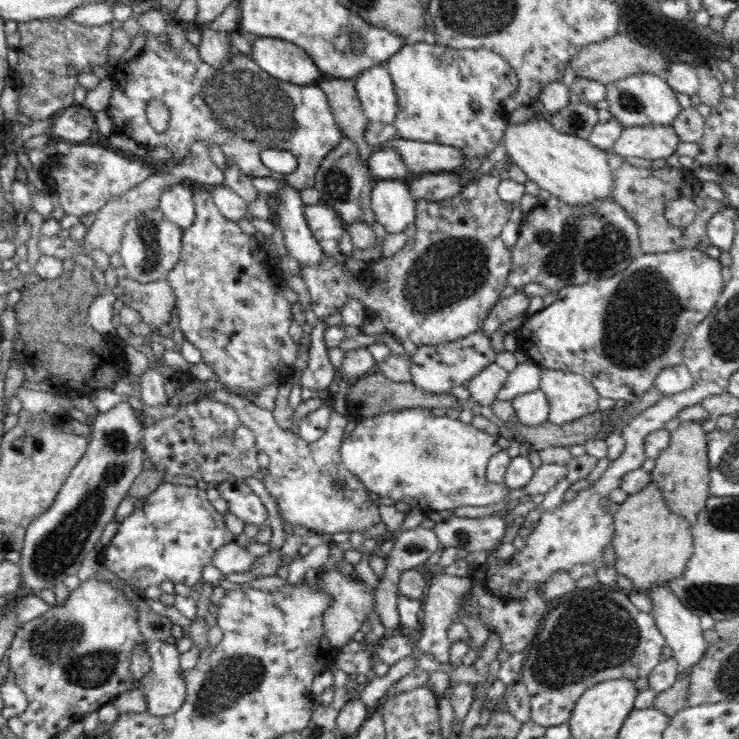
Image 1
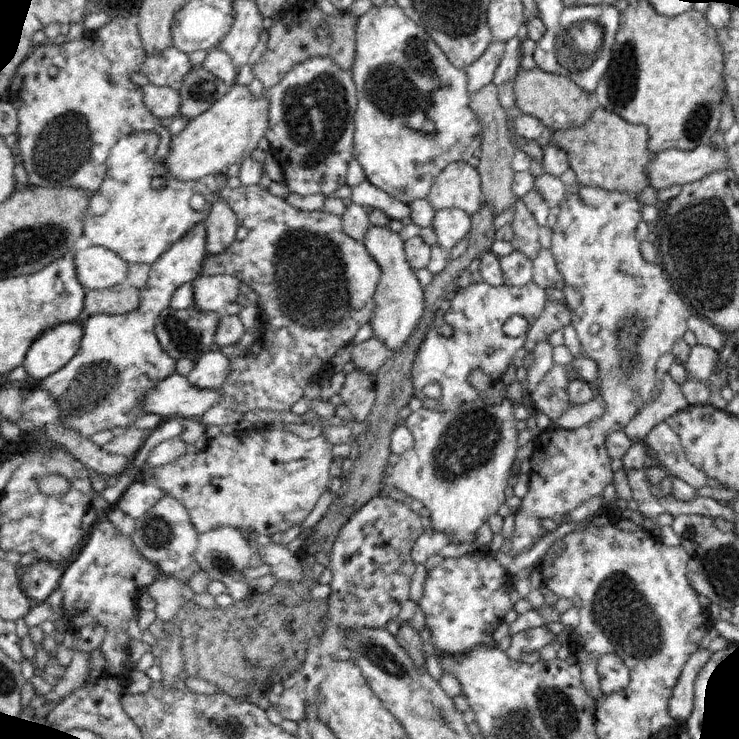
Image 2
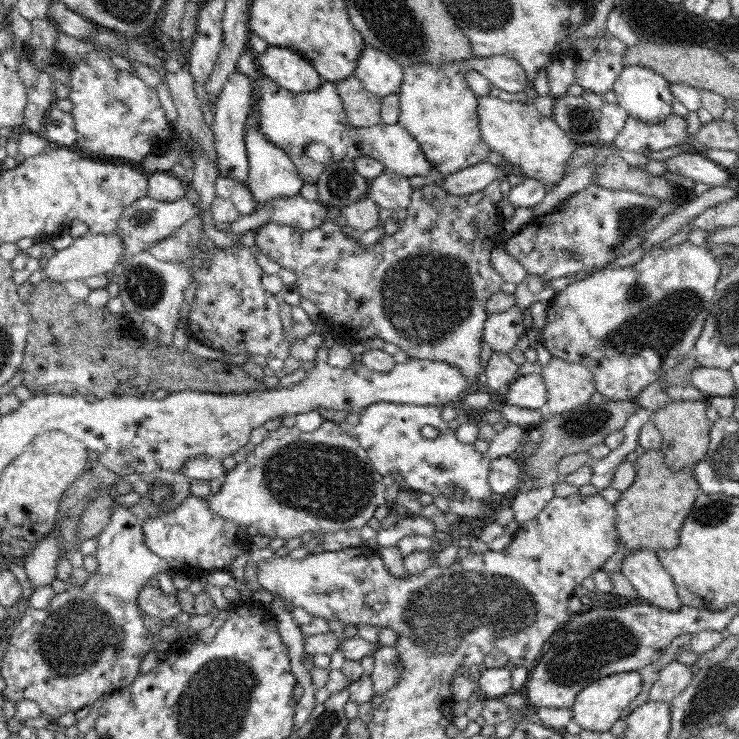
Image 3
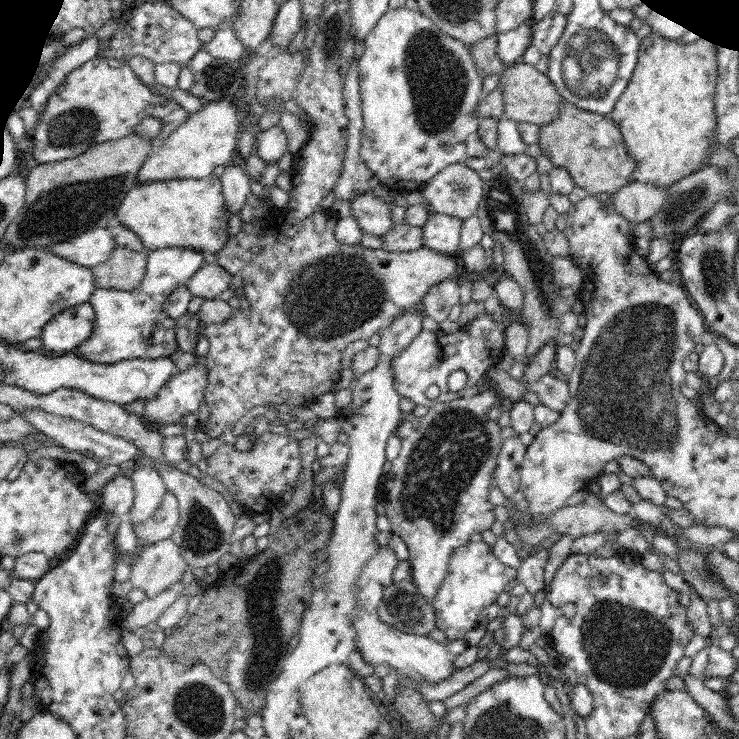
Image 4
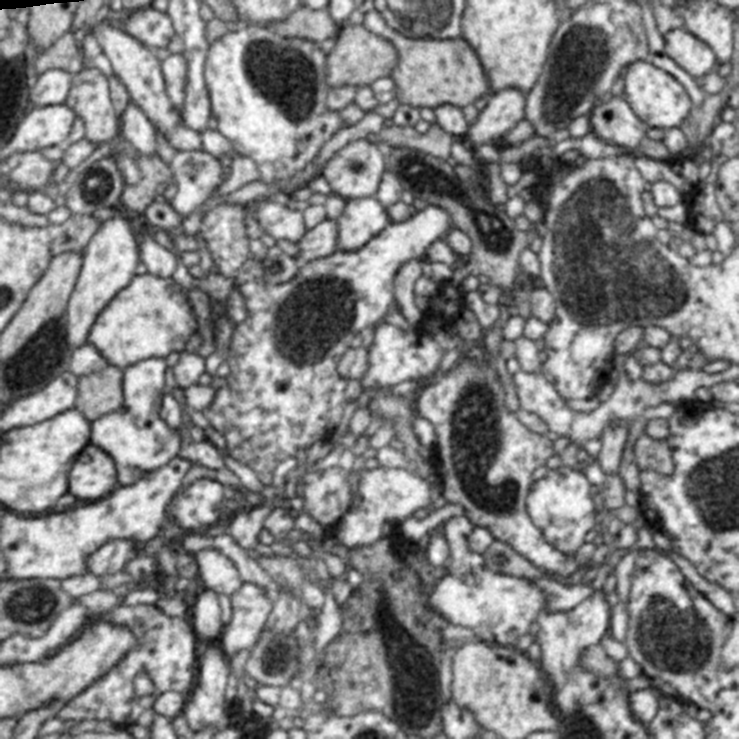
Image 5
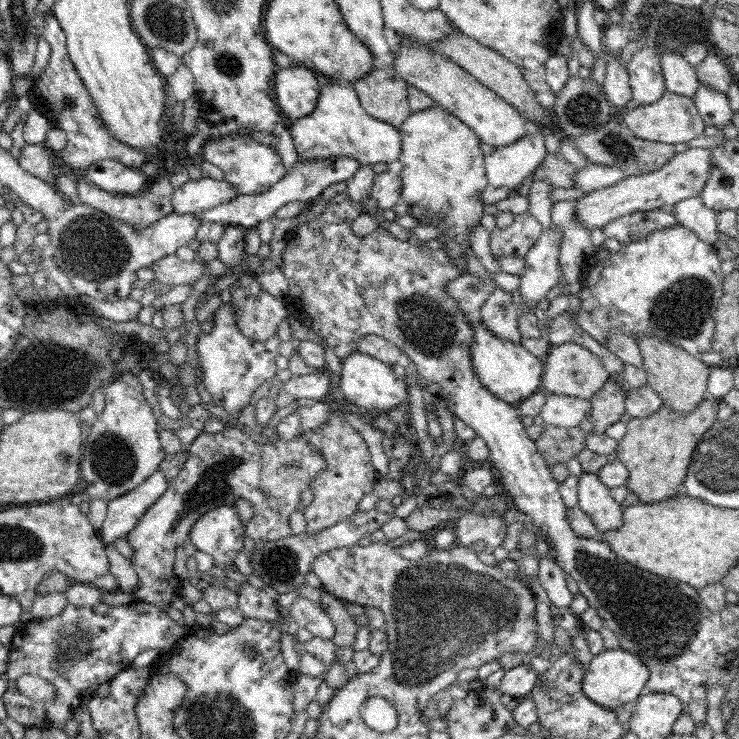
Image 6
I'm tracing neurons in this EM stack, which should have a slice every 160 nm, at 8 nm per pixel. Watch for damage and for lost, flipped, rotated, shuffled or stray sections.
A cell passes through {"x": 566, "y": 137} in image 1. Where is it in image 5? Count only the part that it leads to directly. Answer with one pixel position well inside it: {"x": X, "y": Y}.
{"x": 108, "y": 263}

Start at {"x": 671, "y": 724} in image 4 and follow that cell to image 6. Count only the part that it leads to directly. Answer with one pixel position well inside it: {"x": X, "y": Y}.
{"x": 155, "y": 711}

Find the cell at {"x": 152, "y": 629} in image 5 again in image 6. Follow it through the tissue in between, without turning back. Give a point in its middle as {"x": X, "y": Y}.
{"x": 61, "y": 96}

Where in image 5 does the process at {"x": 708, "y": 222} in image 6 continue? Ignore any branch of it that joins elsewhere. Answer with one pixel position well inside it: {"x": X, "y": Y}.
{"x": 174, "y": 68}

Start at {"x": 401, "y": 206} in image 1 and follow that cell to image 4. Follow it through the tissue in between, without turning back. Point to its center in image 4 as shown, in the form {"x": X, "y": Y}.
{"x": 211, "y": 280}

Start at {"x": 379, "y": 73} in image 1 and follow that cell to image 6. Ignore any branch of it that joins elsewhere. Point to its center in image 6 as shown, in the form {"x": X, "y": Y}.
{"x": 364, "y": 14}

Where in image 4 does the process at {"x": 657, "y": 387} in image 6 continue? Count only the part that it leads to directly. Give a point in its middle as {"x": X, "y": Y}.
{"x": 530, "y": 96}

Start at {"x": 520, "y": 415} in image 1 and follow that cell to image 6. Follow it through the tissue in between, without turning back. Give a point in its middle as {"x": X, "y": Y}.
{"x": 507, "y": 370}

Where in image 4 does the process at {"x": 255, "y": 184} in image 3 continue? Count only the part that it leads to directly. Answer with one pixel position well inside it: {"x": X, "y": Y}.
{"x": 39, "y": 372}

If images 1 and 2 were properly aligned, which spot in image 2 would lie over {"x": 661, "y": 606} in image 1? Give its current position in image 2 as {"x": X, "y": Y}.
{"x": 688, "y": 172}

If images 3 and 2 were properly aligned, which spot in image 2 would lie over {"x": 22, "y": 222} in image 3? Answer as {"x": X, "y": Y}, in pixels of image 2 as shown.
{"x": 116, "y": 650}

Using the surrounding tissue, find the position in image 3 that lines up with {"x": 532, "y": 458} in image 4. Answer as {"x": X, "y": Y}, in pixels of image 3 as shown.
{"x": 349, "y": 554}

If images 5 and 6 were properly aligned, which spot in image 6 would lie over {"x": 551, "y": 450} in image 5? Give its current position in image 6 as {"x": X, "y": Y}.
{"x": 270, "y": 541}

